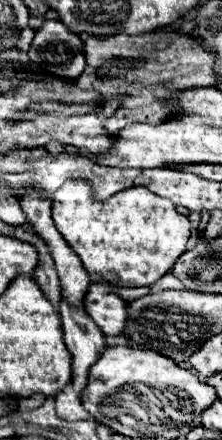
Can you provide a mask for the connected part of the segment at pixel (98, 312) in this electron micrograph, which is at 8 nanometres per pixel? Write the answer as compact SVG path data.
M92 284L86 294L86 312L106 336L122 336L128 322L128 304L108 292L104 284Z

